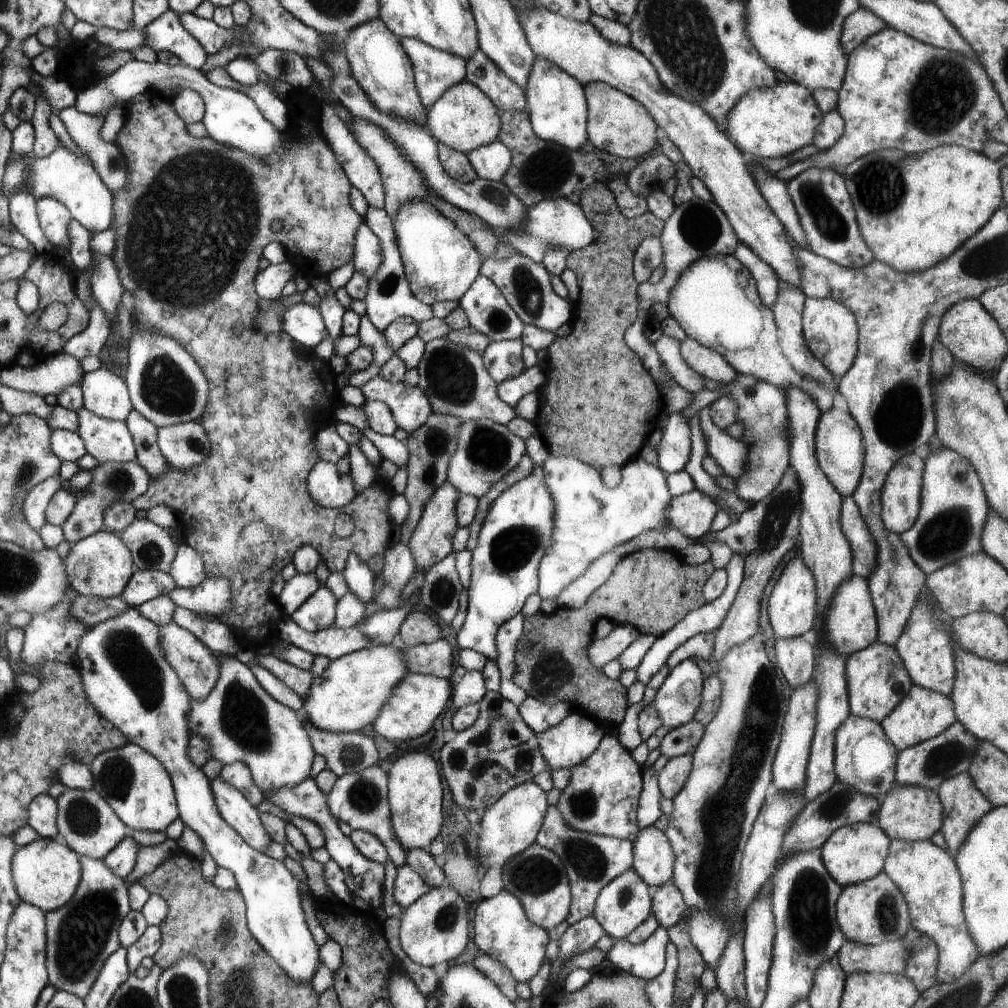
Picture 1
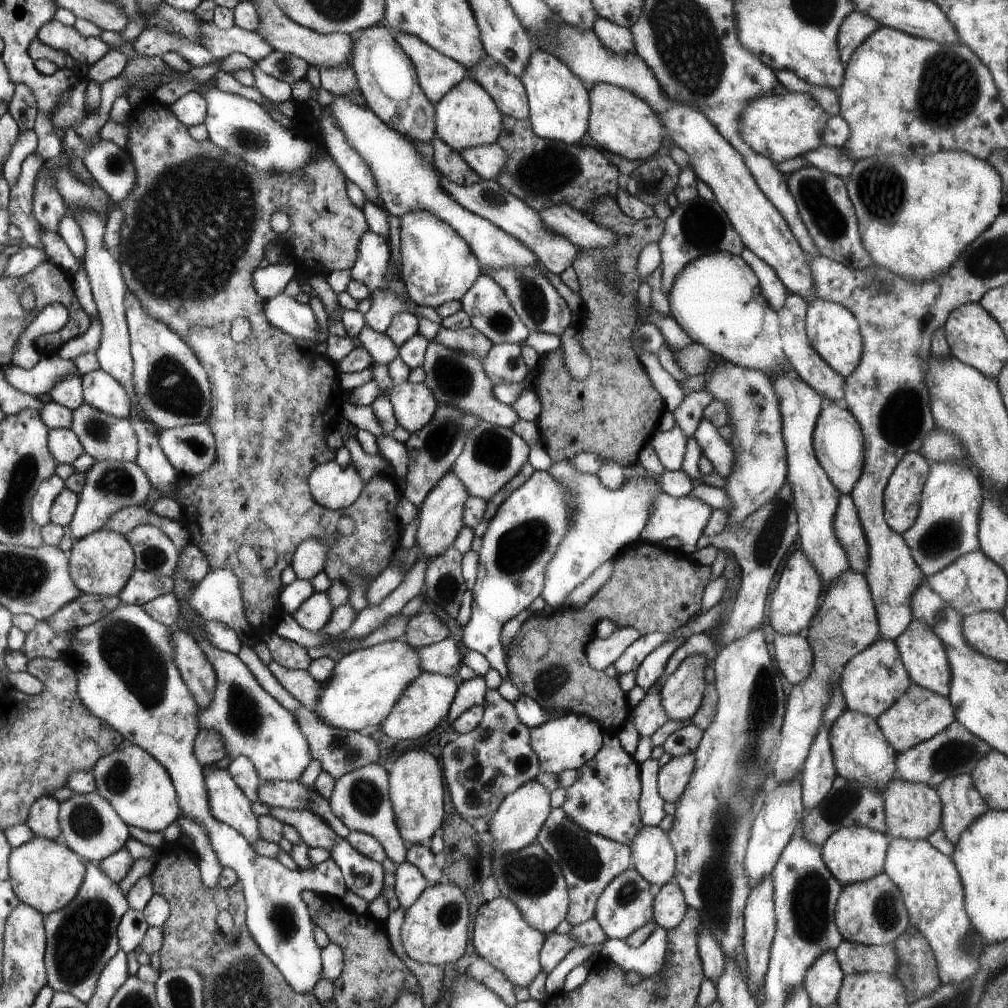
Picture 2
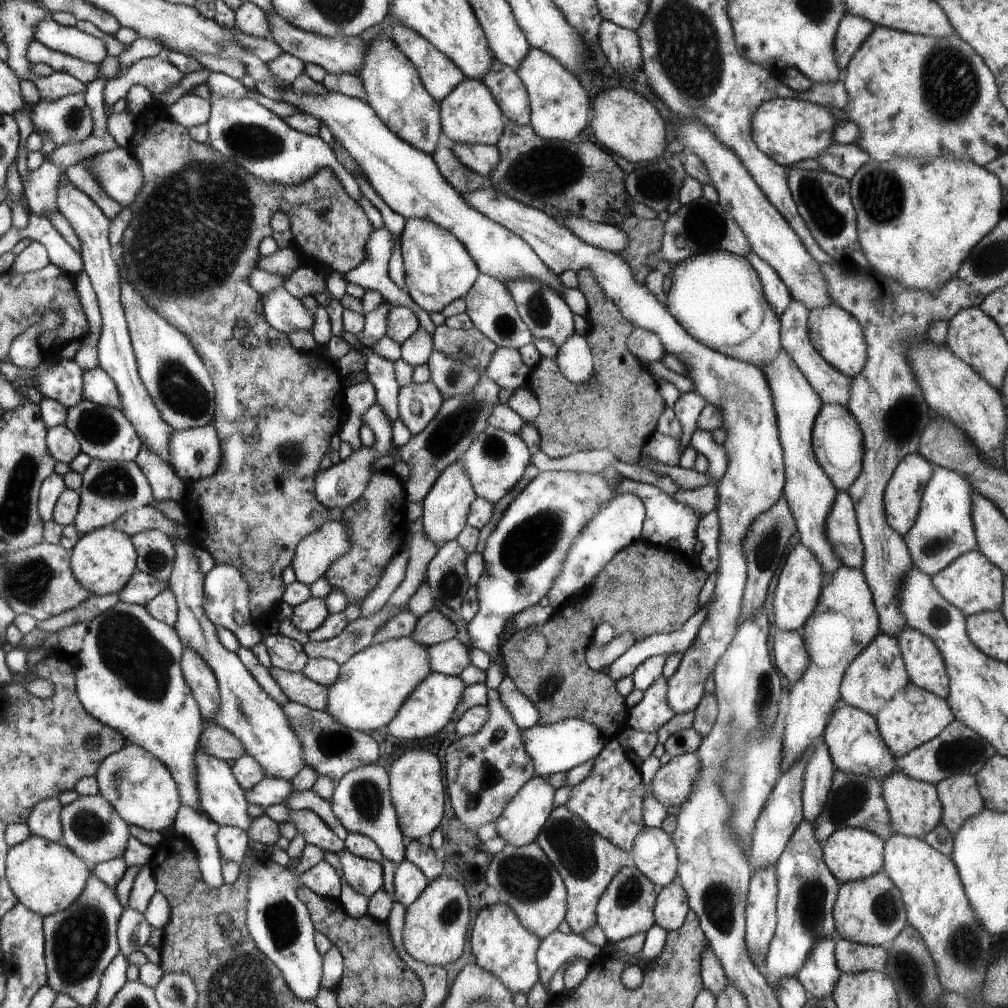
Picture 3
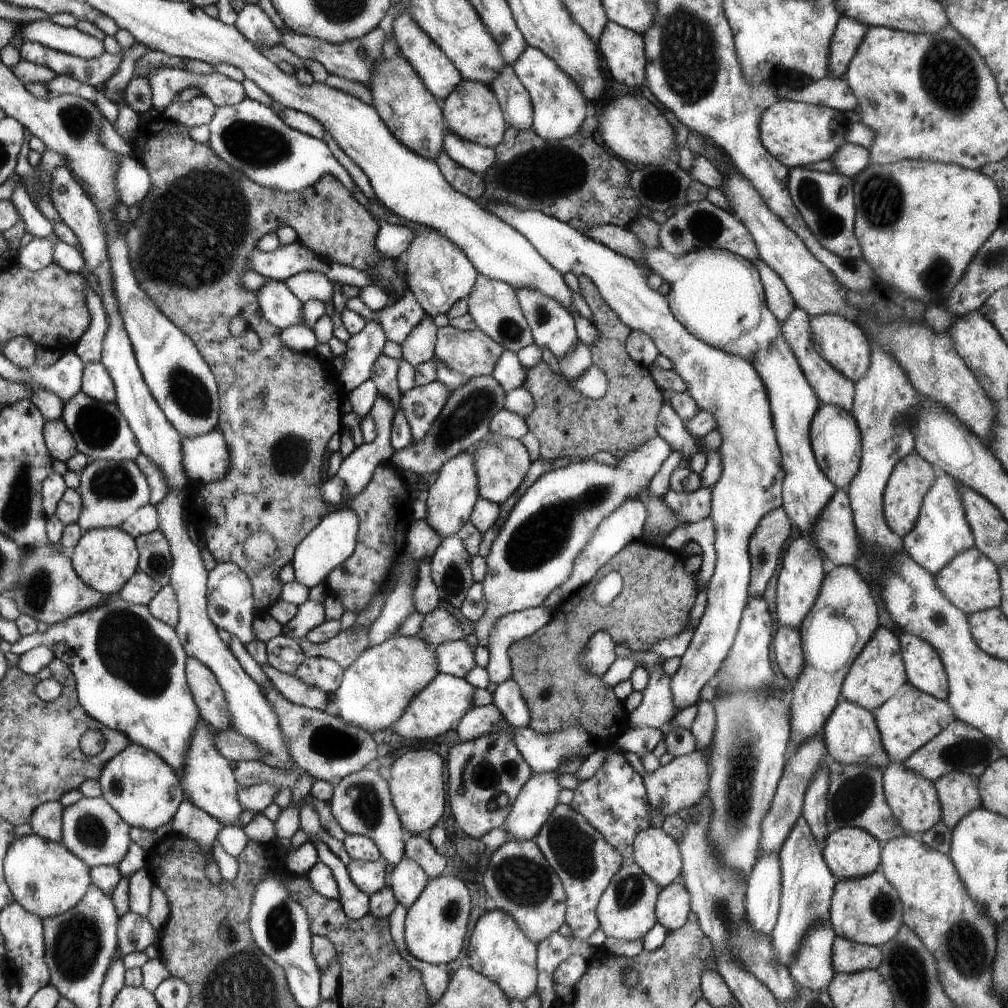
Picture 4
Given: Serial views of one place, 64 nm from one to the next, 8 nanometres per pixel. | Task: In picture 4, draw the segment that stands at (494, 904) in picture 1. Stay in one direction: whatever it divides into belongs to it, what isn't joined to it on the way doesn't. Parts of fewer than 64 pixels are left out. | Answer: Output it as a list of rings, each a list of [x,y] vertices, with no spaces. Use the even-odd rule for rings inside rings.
[[[503,910],[485,912],[469,930],[467,936],[467,964],[493,980],[509,1000],[525,1002],[537,990],[537,944],[531,942],[517,926],[511,914]]]

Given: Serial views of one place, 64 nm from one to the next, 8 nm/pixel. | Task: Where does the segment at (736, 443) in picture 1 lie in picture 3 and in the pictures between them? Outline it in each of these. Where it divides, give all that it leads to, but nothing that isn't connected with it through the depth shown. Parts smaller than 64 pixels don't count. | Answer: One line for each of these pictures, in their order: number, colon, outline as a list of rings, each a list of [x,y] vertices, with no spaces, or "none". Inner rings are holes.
2: [[[701,416],[701,422],[693,434],[695,442],[701,448],[703,458],[707,458],[713,464],[715,474],[727,478],[733,470],[733,460],[735,460],[735,452],[733,446],[719,436],[719,430]]]
3: [[[695,430],[691,436],[691,446],[697,450],[697,454],[707,458],[707,470],[703,474],[713,478],[713,482],[717,484],[727,468],[727,452],[723,450],[723,444],[713,442],[711,432]]]

